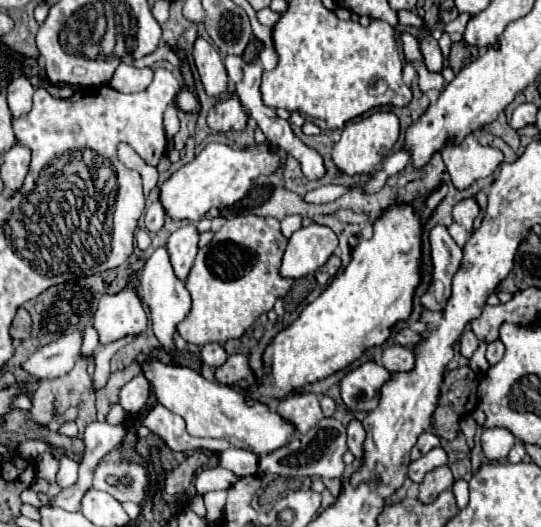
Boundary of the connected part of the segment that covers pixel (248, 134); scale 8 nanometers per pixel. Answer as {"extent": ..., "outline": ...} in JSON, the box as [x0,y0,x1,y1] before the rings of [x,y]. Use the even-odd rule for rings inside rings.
{"extent":[231,107,257,147],"outline":[[[243,107],[244,112],[248,115],[248,123],[246,128],[241,132],[232,132],[231,139],[236,142],[237,147],[253,147],[255,145],[254,132],[257,127],[255,120],[250,116],[249,112]]]}

